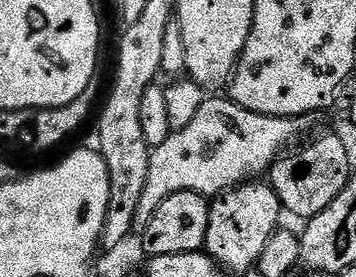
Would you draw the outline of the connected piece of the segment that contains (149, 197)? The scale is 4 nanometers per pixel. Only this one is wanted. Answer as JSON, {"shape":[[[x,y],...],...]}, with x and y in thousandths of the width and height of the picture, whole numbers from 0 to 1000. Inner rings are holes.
{"shape":[[[576,354],[556,412],[525,455],[478,477],[458,527],[421,545],[413,675],[402,682],[390,758],[379,758],[379,827],[404,830],[435,758],[447,758],[480,700],[553,693],[579,715],[607,715],[649,679],[742,639],[803,538],[860,487],[854,477],[874,444],[862,419],[716,412],[649,354],[629,357]]]}

